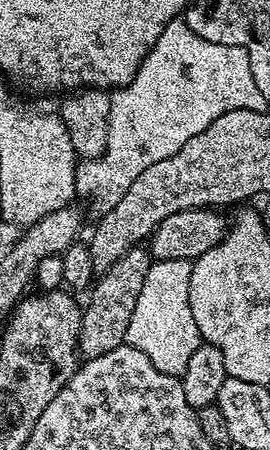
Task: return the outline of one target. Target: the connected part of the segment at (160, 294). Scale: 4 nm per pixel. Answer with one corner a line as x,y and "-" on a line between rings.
188,259
151,262
148,277
144,277
144,289
140,289
136,310
132,312
132,321
128,321
126,334
126,343
140,349
140,353
144,353
144,357
148,357
148,361
160,369
160,373
179,377
184,369
188,369
188,361
200,345
196,317
192,317
192,305
188,301
191,266

